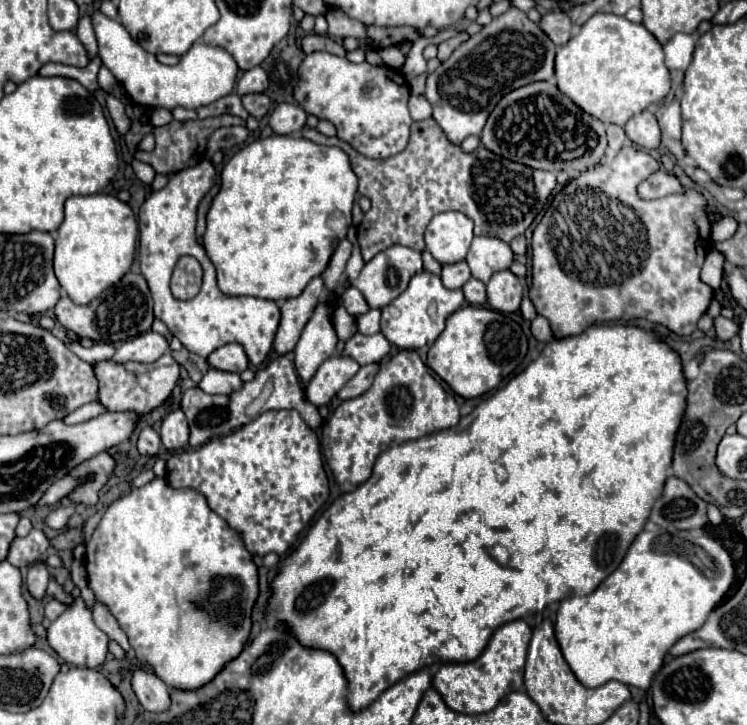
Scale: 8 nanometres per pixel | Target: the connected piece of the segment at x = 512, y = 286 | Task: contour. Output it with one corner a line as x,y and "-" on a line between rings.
511,270
495,272
487,284
487,302
499,312
515,312
521,304
523,286

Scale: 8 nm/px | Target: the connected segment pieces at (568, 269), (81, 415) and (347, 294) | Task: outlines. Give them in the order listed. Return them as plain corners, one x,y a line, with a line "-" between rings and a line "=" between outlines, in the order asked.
627,144
617,152
617,156
613,160
601,162
599,166
595,166
591,170
583,170
575,180
569,180
565,184
565,188
555,194
555,198
553,198
551,206
547,208
543,220
533,230
533,240
531,240
533,286
529,290
529,298
535,304
537,314
545,316
551,322
551,330
553,330
555,338
575,336
575,334
587,330
595,322
615,322
615,320
631,320
631,318
645,318
653,324
667,326
675,334
689,336
697,328
697,320
707,312
709,302
713,300
713,290
711,290
711,286
707,286
699,278
699,272
701,272
701,266
703,266
703,260
705,260
705,254
707,254
707,242
711,240
711,222
707,218
707,200
701,192
695,192
687,186
683,186
683,192
679,192
679,194
663,196
663,198
653,200
653,202
641,200
637,196
637,184
641,180
645,180
649,174
653,174
655,170
659,170
659,162
651,154
647,154
641,148
635,148
635,146
=
85,404
85,406
77,408
75,412
67,414
67,416
63,418
63,422
65,422
65,424
79,424
79,422
87,422
87,420
91,420
91,418
103,414
103,412
105,412
105,408
103,408
101,404
=
347,286
347,288
341,292
341,304
345,306
345,310
347,310
353,318
369,310
367,300
363,298
363,294
361,294
355,286

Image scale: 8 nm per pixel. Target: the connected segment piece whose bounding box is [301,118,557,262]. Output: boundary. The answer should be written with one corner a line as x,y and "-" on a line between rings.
433,118
413,122
407,148
385,160
367,158
337,136
323,136
315,128
301,128
301,136
317,144
335,144
349,154
351,166
359,176
359,194
371,200
371,210
357,226
357,244
365,262
393,244
423,252
423,232
429,220
447,210
471,216
475,222
475,236
495,236
511,242
529,228
557,184
553,172
511,162
485,146
463,152
459,144
447,138

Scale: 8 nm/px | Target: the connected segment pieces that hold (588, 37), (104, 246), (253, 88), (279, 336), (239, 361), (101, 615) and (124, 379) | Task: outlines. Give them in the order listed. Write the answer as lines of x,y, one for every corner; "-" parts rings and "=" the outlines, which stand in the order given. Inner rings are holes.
605,12
593,14
581,26
581,32
557,50
555,76
559,90
579,108
605,124
617,126
625,126
631,116
643,112
649,104
661,102
671,88
659,40
643,24
=
71,196
65,202
65,220
55,238
55,276
75,304
89,304
127,274
135,258
137,234
133,210
116,196
=
255,66
247,72
243,72
243,76
237,82
237,94
245,96
245,94
253,94
253,92
265,92
269,86
267,74
261,66
=
313,278
297,298
287,298
279,304
281,324
273,342
277,354
289,354
295,348
315,306
321,302
321,296
323,296
323,280
=
225,344
225,346
221,346
219,350
215,350
207,358
207,362
213,368
225,370
225,372
237,372
237,374
249,368
249,358
247,358
241,344
=
95,602
93,620
95,620
95,624
97,624
111,640
115,640
123,650
129,650
129,640
127,640
125,632
119,628
119,624
115,624
115,618
111,616
111,612
107,612
107,608
103,608
103,604
99,604
99,602
=
165,352
159,360
151,364
139,364
139,362
125,362
115,364
113,360
103,360
93,366
95,378
99,382
99,402
109,412
135,412
139,416
149,414
151,410
159,408
173,392
173,386
179,378
179,364
175,358

